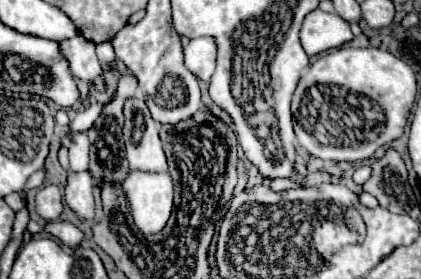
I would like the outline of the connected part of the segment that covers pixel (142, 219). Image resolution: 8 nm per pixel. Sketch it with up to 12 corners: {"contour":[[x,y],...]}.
{"contour":[[135,171],[123,193],[143,233],[173,209],[169,173]]}

